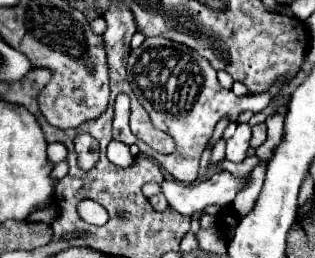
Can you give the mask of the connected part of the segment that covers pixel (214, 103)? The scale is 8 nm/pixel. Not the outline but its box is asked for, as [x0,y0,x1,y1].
[114,38,282,182]

